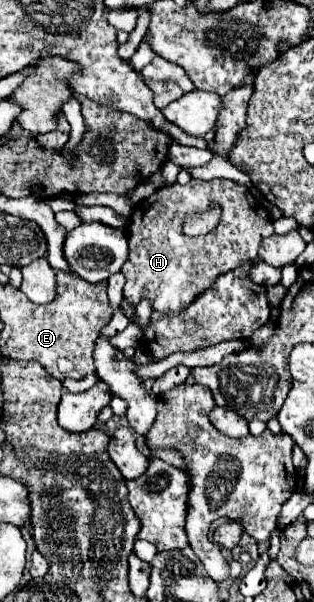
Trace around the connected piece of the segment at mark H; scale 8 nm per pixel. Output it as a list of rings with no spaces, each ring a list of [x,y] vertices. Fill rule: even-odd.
[[[215,178],[209,182],[191,180],[185,186],[181,186],[181,184],[163,186],[163,188],[155,190],[149,198],[137,202],[133,206],[133,214],[129,216],[129,224],[125,228],[125,234],[129,240],[129,256],[127,256],[127,262],[123,264],[123,270],[121,270],[121,274],[125,276],[125,290],[123,290],[125,298],[133,306],[137,306],[137,302],[141,298],[149,298],[153,302],[153,310],[181,312],[199,294],[203,294],[207,288],[211,288],[217,274],[225,274],[237,266],[245,266],[249,262],[255,262],[257,248],[259,248],[261,240],[273,234],[273,220],[269,218],[267,208],[255,200],[255,196],[249,192],[249,188],[245,188],[233,180],[227,180],[227,178]],[[211,202],[219,202],[223,208],[219,226],[211,234],[205,234],[199,238],[185,236],[181,232],[185,216],[191,212],[201,212],[201,210],[209,208]]]

